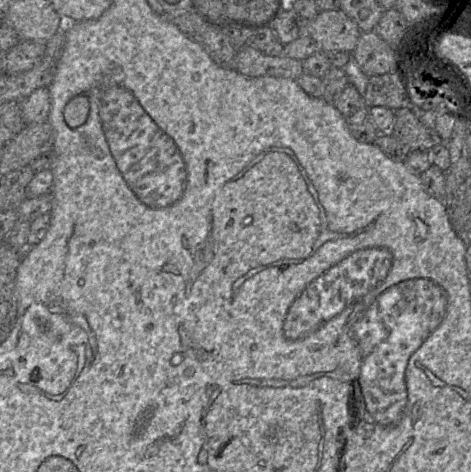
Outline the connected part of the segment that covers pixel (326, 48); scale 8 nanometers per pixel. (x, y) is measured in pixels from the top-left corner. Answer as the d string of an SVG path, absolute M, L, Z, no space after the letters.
M341 9L321 10L308 21L308 34L325 53L353 52L361 31Z

